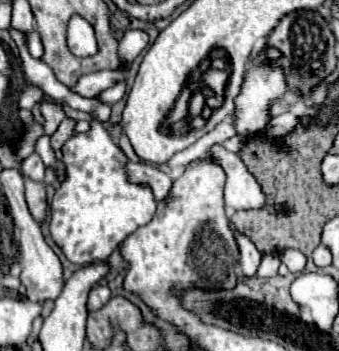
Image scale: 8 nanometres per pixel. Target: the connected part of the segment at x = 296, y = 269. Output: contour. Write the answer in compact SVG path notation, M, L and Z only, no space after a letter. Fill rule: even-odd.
M286 249L280 253L280 261L292 271L292 273L300 273L306 265L306 255L300 253L298 249Z

